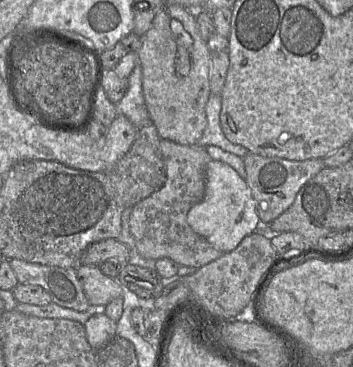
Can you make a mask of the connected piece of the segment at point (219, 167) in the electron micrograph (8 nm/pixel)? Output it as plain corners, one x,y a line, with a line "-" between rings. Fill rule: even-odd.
212,159
206,167
204,196
189,210
187,222
195,233
205,238
215,249
227,253
236,249
243,238
254,233
260,219
245,179
231,166

